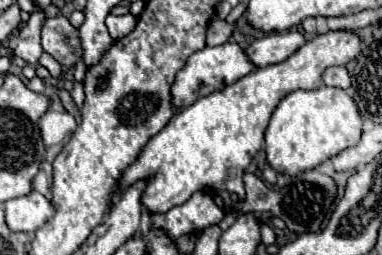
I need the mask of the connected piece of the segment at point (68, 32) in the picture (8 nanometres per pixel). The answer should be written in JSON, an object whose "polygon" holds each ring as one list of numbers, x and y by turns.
{"polygon":[[54,16,44,22,42,48,64,66,74,66,76,60,82,58,78,30,68,22,66,16]]}

